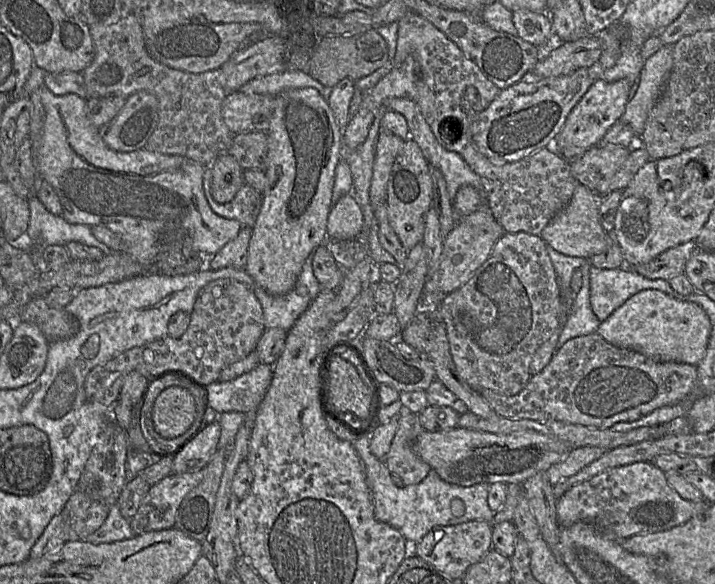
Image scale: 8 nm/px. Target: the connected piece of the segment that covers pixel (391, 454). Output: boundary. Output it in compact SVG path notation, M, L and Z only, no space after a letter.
M404 407L398 415L398 428L384 463L392 474L398 475L405 486L420 483L431 467L414 451L414 443L425 431L414 414Z

